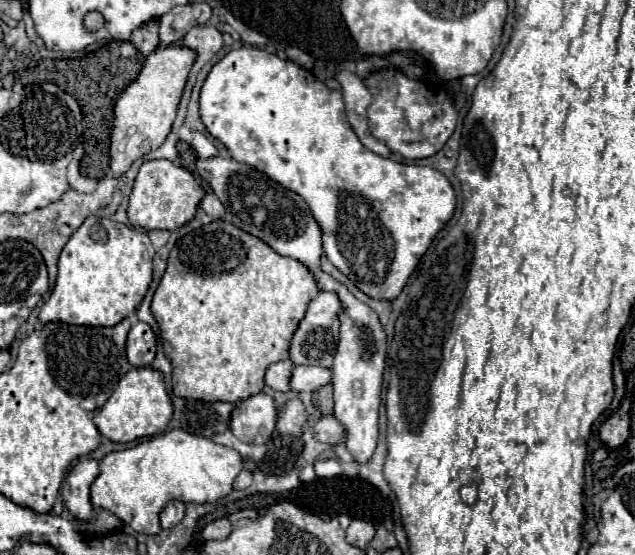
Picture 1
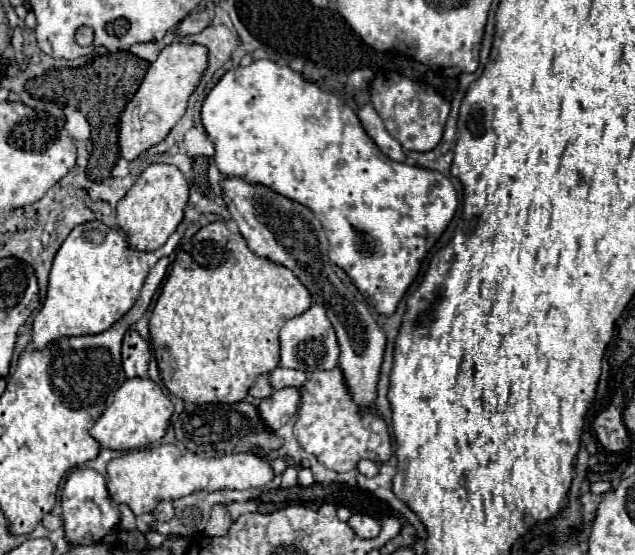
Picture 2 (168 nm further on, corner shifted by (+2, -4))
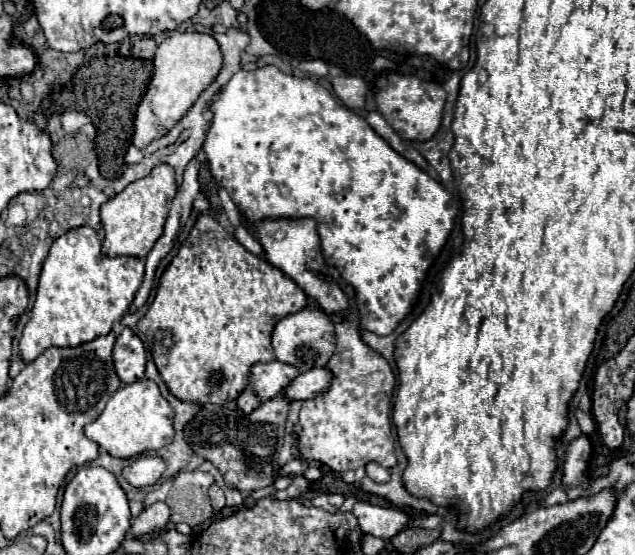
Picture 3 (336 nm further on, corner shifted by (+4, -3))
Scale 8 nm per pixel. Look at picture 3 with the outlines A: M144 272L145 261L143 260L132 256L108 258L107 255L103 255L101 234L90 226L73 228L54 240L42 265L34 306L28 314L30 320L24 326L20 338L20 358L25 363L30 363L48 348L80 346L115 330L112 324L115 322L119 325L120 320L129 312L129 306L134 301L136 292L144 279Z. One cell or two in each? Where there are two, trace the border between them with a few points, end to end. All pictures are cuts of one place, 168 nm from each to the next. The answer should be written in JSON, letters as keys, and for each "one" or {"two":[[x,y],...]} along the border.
{"A":"one"}

